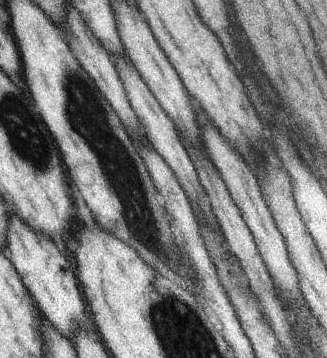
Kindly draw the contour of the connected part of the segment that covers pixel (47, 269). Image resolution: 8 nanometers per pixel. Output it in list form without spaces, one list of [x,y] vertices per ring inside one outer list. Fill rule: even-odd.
[[[9,212],[9,223],[7,228],[7,244],[5,251],[12,266],[19,274],[23,285],[34,300],[38,310],[46,320],[73,342],[78,326],[84,326],[88,314],[80,288],[79,280],[70,266],[70,262],[64,258],[64,254],[58,250],[56,241],[47,237],[46,233],[39,233],[31,229],[26,221],[23,221],[16,213]]]

